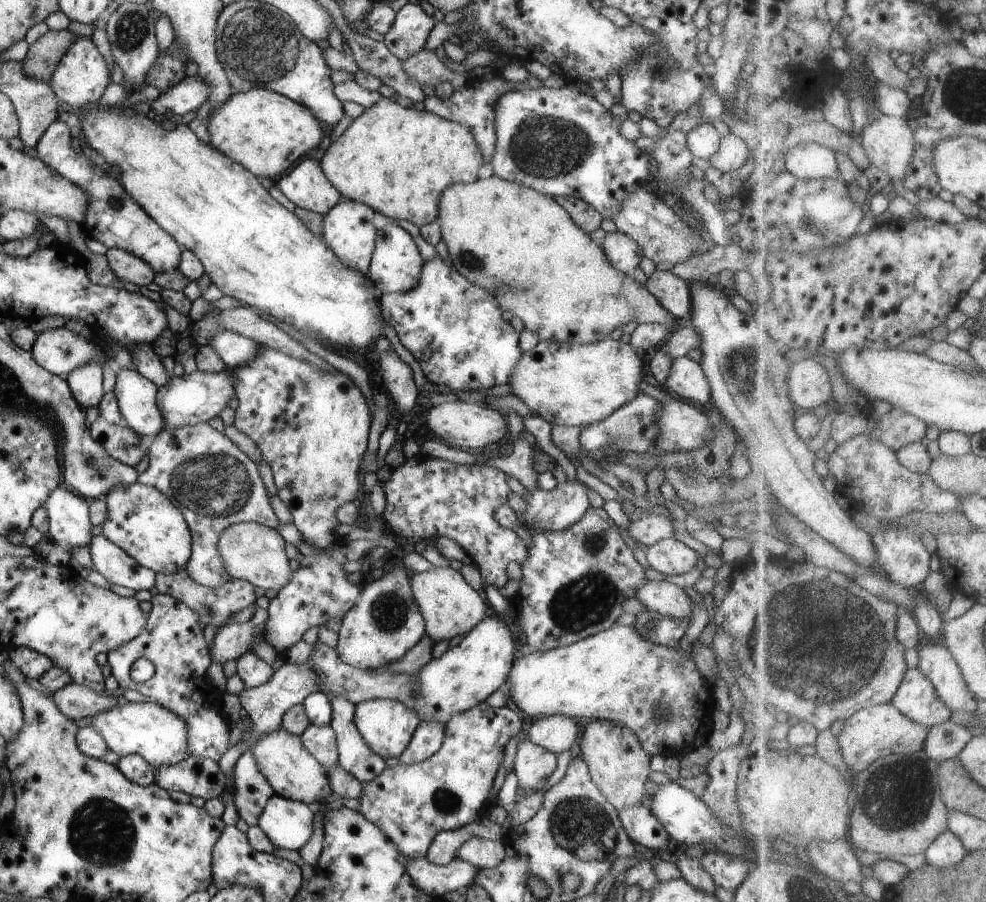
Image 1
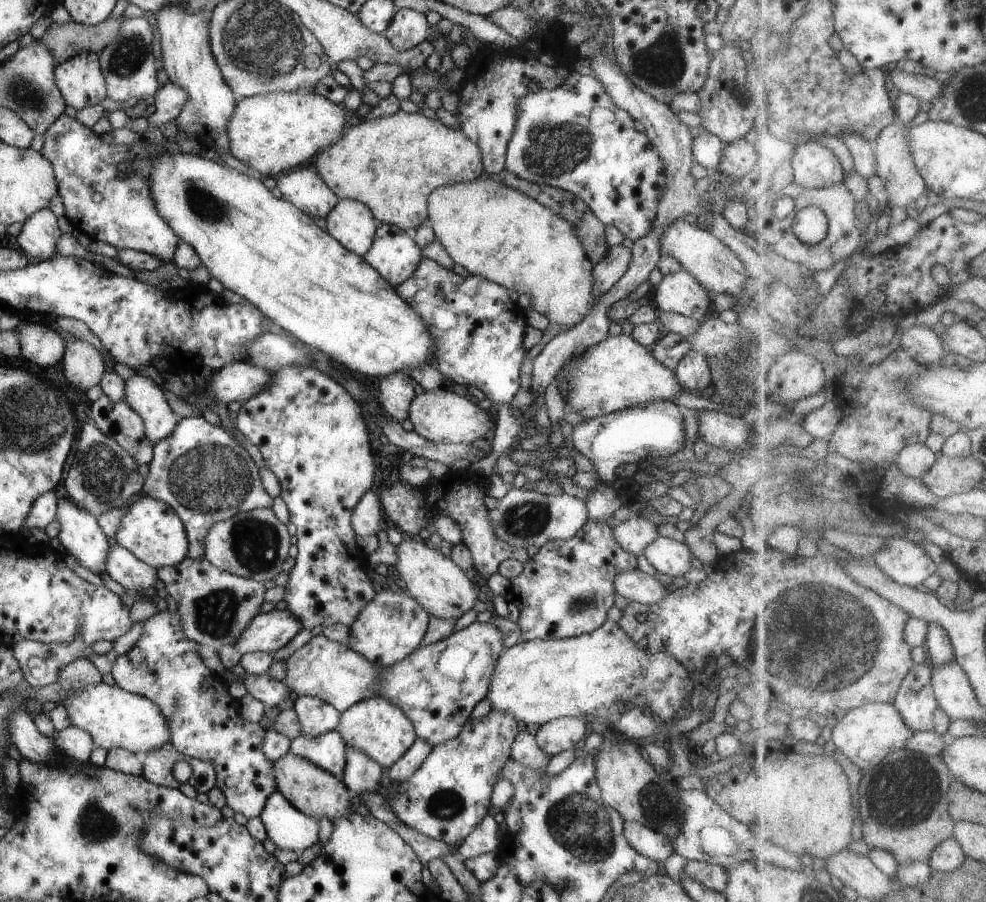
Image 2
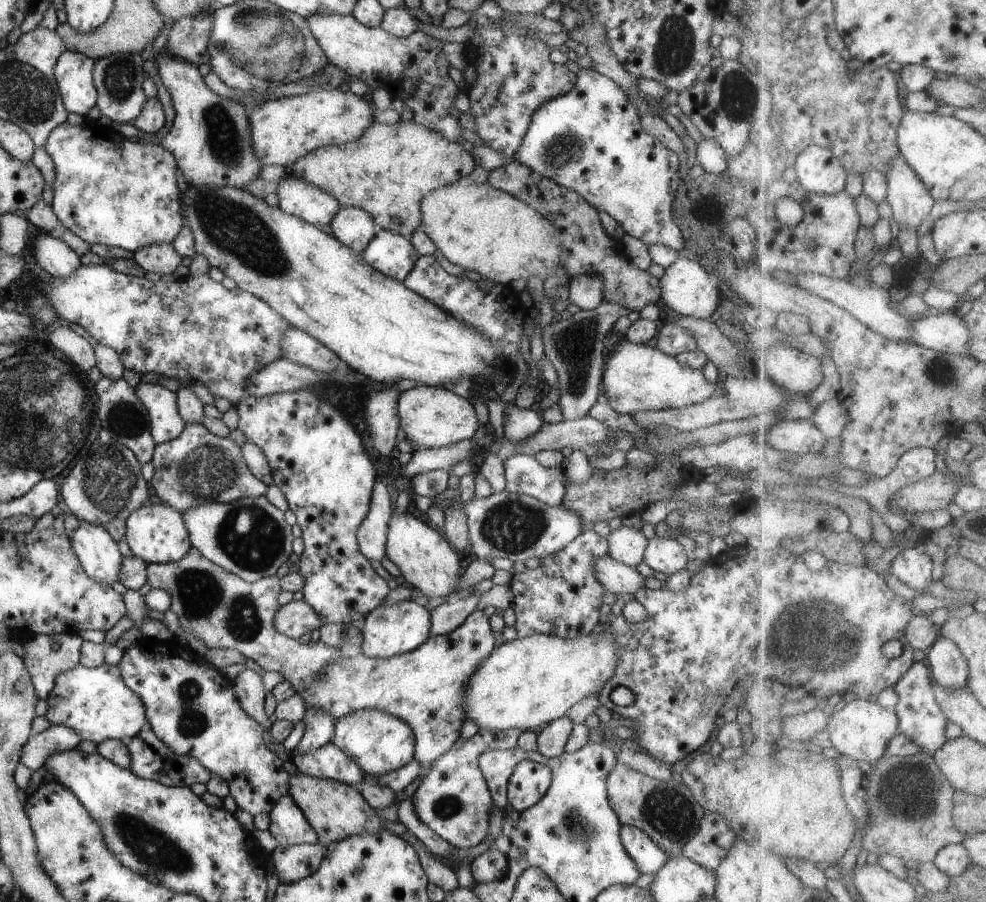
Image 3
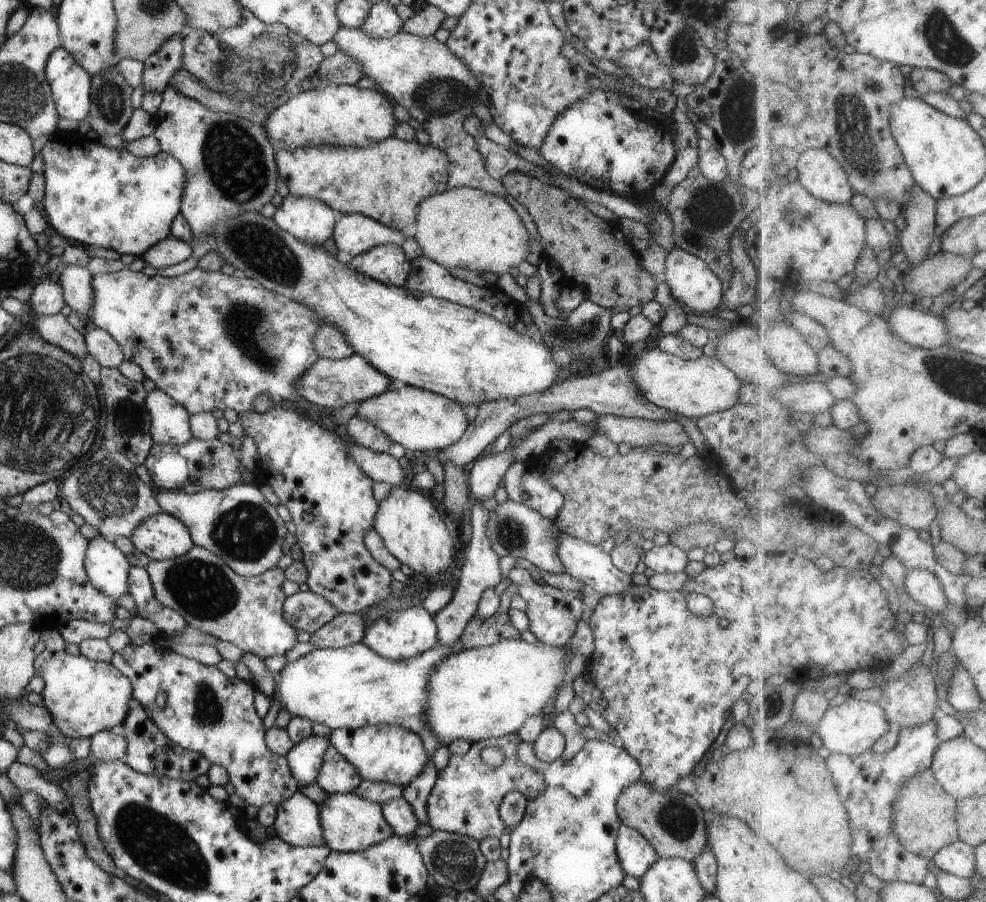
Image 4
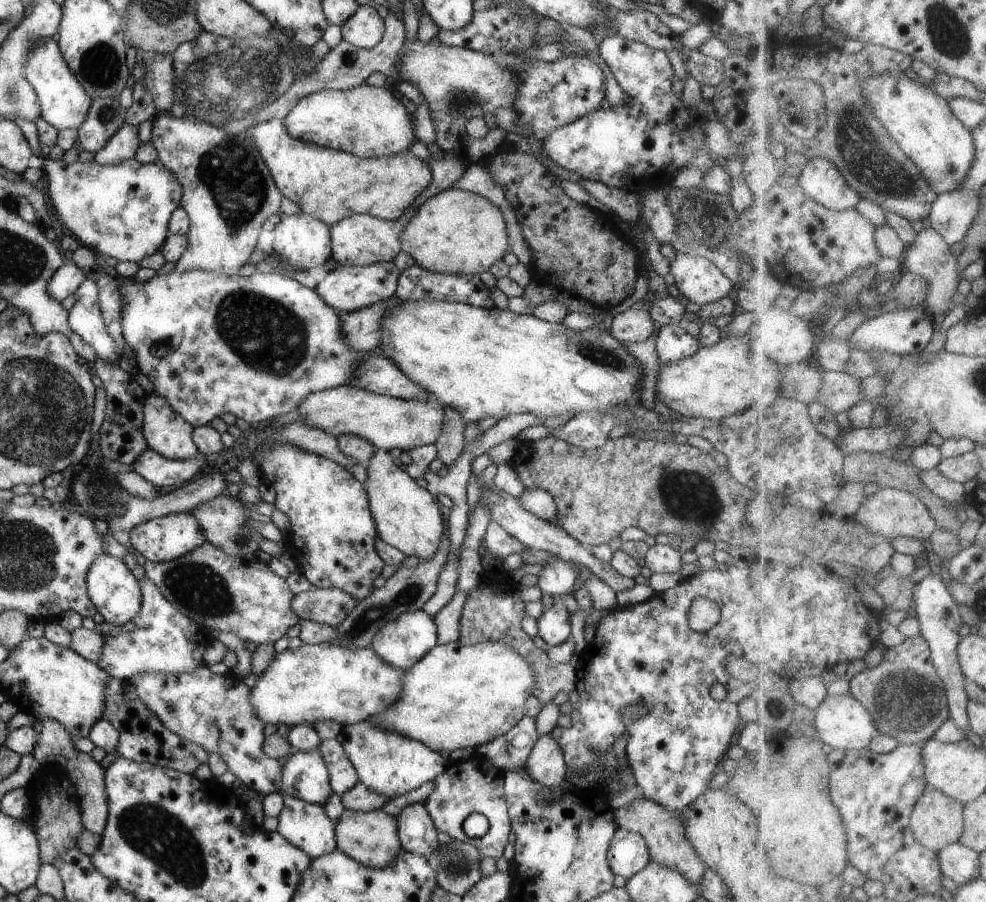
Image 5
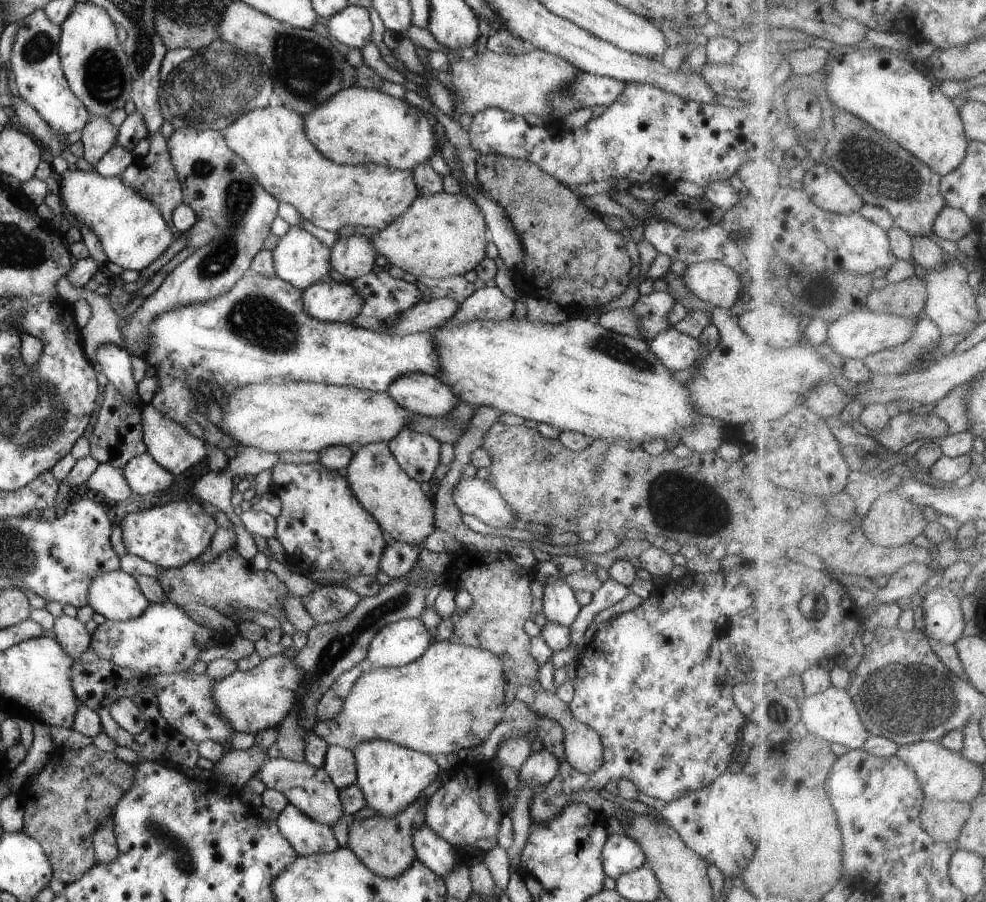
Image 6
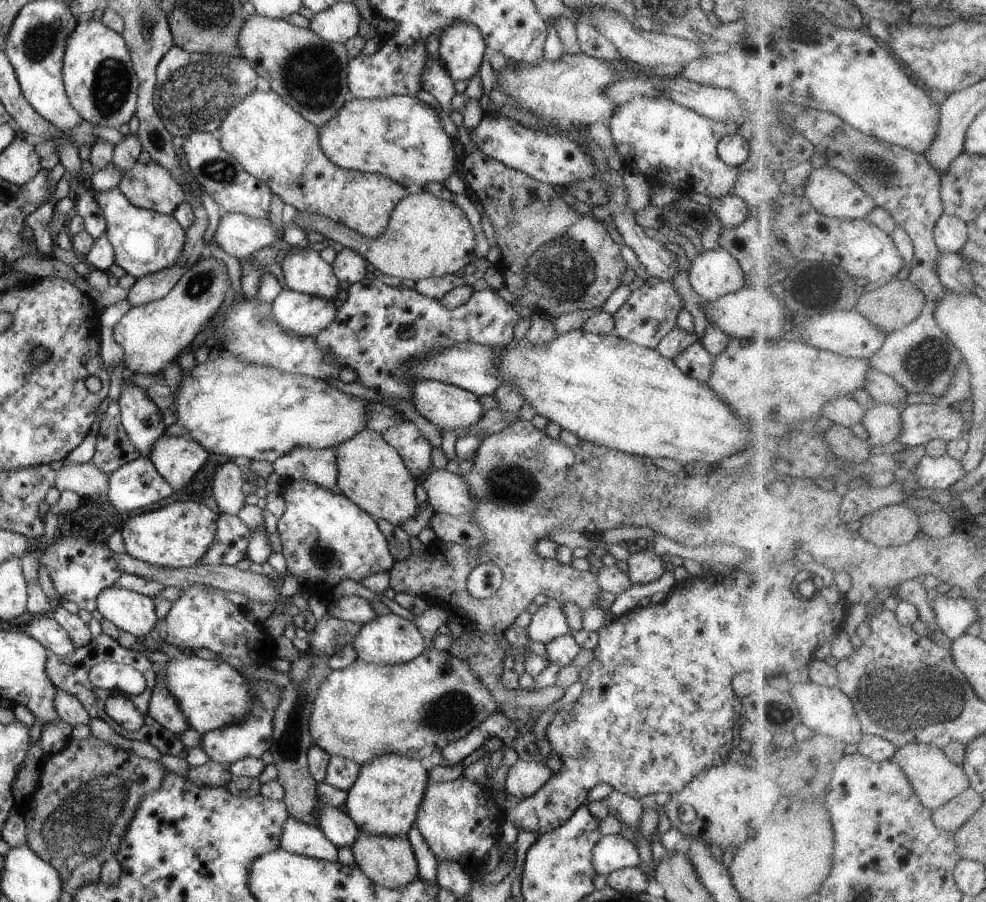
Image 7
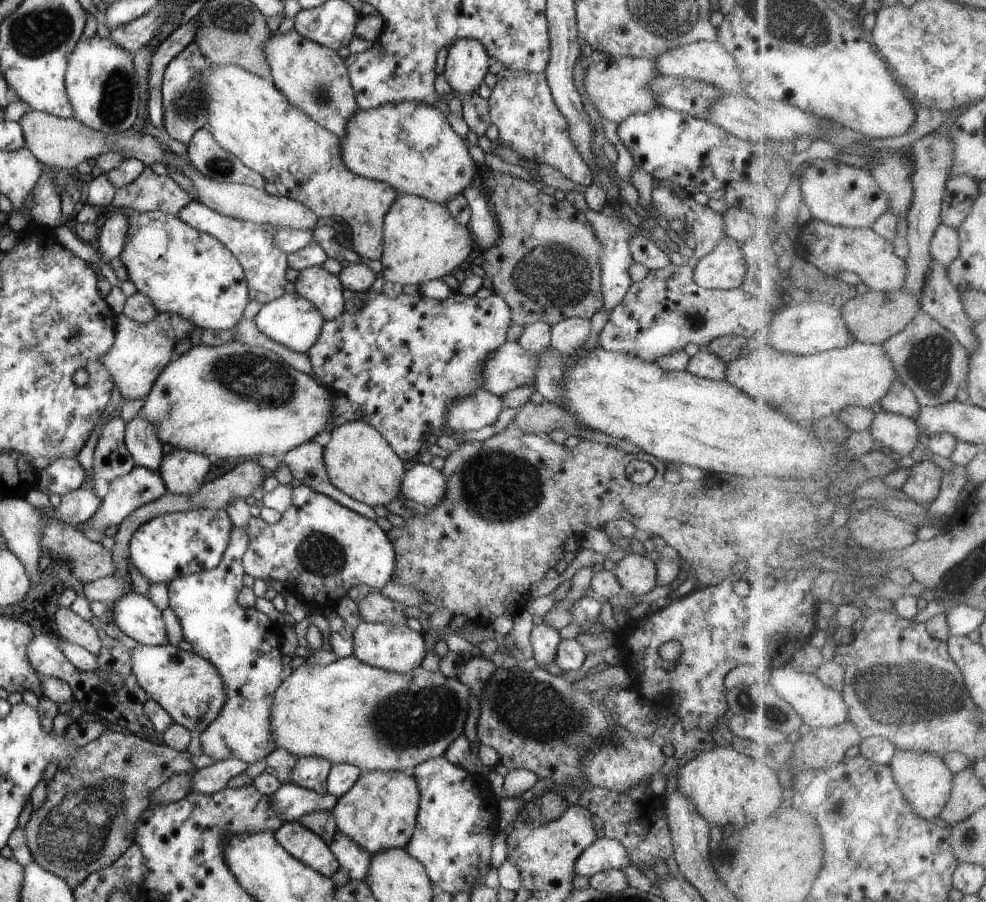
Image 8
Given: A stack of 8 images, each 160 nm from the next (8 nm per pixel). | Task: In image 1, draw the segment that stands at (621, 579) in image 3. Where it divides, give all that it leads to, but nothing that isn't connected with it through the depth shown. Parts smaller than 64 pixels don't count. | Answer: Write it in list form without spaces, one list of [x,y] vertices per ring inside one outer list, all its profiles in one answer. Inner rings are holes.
[[[646,581],[636,596],[644,606],[658,614],[675,619],[689,618],[693,601],[683,588],[668,581]]]

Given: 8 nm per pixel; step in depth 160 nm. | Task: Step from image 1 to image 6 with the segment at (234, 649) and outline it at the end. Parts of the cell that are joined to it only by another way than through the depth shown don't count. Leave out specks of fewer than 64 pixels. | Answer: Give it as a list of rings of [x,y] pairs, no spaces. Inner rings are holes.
[[[336,584],[318,588],[301,598],[315,623],[328,623],[346,617],[361,600],[350,588]]]

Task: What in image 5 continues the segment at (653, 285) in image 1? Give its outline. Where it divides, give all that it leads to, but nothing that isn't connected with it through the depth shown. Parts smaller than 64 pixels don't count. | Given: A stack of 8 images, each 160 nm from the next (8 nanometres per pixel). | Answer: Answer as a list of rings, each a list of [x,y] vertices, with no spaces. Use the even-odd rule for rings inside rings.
[[[676,253],[669,263],[669,273],[675,282],[673,291],[698,306],[720,300],[726,295],[742,294],[711,260],[704,257]]]

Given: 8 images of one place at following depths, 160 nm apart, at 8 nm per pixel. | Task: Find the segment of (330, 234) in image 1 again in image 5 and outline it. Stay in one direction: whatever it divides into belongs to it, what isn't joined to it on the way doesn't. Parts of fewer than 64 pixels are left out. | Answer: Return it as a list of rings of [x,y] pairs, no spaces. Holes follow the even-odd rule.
[[[415,203],[405,210],[398,220],[384,220],[374,215],[358,213],[343,218],[331,226],[331,256],[344,266],[369,265],[372,263],[393,261],[401,251],[403,228],[416,214],[419,204]]]

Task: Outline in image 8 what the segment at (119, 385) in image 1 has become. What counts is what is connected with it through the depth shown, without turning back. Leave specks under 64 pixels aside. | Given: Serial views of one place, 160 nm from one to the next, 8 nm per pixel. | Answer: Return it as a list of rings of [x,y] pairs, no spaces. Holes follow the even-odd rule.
[[[172,449],[161,458],[158,472],[168,491],[177,495],[194,494],[210,472],[212,458],[188,449]]]

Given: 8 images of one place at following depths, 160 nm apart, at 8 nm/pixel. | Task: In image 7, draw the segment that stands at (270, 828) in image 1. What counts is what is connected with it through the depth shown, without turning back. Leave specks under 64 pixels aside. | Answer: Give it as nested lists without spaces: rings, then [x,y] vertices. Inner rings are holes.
[[[288,815],[280,835],[282,850],[325,861],[338,861],[338,848],[312,823]]]

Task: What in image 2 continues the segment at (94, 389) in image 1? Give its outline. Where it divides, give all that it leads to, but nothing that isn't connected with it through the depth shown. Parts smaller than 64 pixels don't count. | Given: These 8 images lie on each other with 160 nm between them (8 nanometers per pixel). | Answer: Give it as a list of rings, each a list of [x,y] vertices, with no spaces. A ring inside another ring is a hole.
[[[80,339],[67,343],[61,363],[66,380],[86,392],[99,385],[106,372],[105,358],[90,343]]]

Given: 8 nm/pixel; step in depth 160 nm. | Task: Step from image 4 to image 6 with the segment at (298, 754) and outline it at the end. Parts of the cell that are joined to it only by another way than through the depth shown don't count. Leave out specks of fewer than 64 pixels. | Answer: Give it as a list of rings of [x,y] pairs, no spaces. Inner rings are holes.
[[[268,758],[258,772],[254,774],[254,778],[262,781],[266,788],[278,790],[283,796],[286,796],[289,804],[298,808],[308,818],[312,818],[314,822],[326,824],[330,828],[341,820],[344,816],[342,802],[340,802],[338,788],[333,786],[330,776],[326,774],[324,768],[314,768],[312,764],[304,762],[294,762],[292,760],[279,758]]]

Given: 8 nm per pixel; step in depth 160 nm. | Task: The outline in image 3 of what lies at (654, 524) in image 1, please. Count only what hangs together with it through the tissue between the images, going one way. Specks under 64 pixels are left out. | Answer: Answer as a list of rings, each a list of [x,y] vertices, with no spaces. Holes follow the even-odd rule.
[[[624,525],[612,531],[605,539],[609,544],[609,556],[633,567],[643,561],[643,554],[649,543],[641,529]]]

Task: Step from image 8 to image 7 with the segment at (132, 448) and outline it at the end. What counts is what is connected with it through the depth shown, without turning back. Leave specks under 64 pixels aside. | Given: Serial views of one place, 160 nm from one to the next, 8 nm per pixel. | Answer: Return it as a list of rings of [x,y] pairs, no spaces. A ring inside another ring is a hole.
[[[126,368],[120,380],[121,393],[117,401],[121,410],[121,423],[129,439],[142,456],[151,451],[153,444],[167,429],[158,407],[148,398],[145,389],[128,382],[133,372]]]

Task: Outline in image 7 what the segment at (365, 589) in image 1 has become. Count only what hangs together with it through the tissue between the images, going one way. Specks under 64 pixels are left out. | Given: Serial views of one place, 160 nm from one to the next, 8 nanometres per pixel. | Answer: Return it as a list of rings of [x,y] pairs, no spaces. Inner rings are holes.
[[[397,612],[378,616],[363,624],[360,632],[355,636],[353,647],[358,659],[377,665],[401,665],[427,650],[425,638],[414,624],[412,617]]]

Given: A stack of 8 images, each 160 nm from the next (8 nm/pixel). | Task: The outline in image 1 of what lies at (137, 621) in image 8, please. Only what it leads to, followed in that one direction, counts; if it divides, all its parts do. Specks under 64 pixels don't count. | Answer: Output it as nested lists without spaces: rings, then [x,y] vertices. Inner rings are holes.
[[[57,486],[50,491],[46,502],[43,502],[43,508],[46,509],[49,518],[48,537],[50,543],[40,543],[40,546],[34,546],[36,554],[53,565],[66,565],[72,563],[70,560],[72,548],[88,545],[92,540],[92,521],[90,518],[89,502],[87,498],[76,494],[68,487]]]

